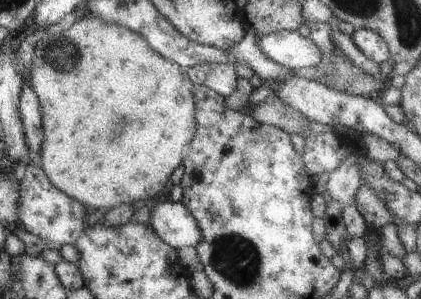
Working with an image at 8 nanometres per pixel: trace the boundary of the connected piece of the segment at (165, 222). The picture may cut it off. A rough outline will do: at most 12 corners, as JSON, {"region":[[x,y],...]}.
{"region":[[180,202],[151,206],[149,227],[177,250],[195,247],[201,231]]}

